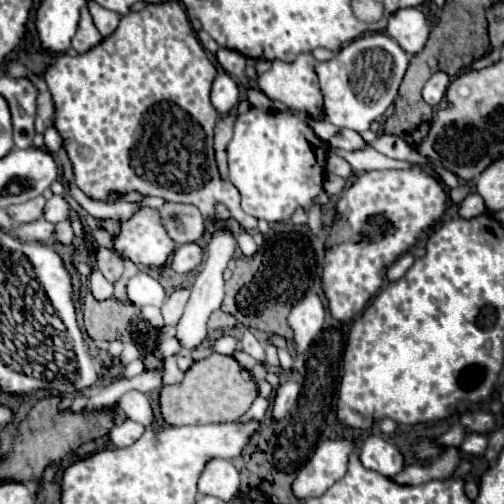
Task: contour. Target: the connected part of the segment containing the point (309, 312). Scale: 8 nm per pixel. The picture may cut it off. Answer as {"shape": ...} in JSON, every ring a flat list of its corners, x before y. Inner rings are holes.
{"shape":[[307,292,303,301,295,305,289,313,289,327,293,329,293,340,299,353,307,353,311,348,313,337,323,329,325,307,317,293]]}

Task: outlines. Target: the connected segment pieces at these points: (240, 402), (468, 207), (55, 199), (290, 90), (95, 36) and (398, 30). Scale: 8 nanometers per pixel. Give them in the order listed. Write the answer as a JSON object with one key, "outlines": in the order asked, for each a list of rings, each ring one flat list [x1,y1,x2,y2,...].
{"outlines":[[[209,355,207,359,195,361,193,367,185,373,185,379,179,385,165,385,161,391,161,415,169,425,199,425,199,423,225,423,225,421,237,421,243,417,251,403,257,399,257,383,253,375,237,363,235,357,231,355]],[[477,193,467,195,465,201,459,205,459,217,463,217,463,219,479,217,479,215,485,215,485,213,487,213,485,203,483,203,483,199]],[[53,195,45,205,45,219,51,223,59,223,67,219,69,213,71,213,71,205,63,195]],[[303,53,299,55,295,61,287,63,287,61,273,61,271,69,265,71,257,85,259,89,275,101,281,101,285,107,289,109,299,109,299,111,307,111,311,115,311,119,319,119,323,113,323,97,319,91,319,83,317,83,317,75,313,71,313,67,317,65,317,61,313,59,311,53]],[[85,5,85,9,80,12,77,35,73,37,71,47,73,47,75,51,79,51,79,53,85,53,87,49,93,49,95,45,99,45,99,41,103,41,103,37,99,35,97,27,93,25,93,19,91,19,91,13,89,13,89,7]],[[415,7,399,9,389,17,387,35,399,43,405,53,419,53,429,37,429,23]]]}

